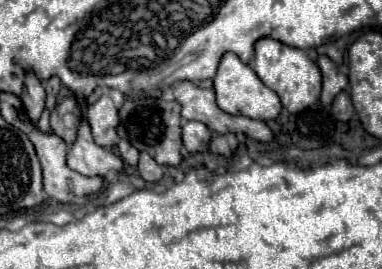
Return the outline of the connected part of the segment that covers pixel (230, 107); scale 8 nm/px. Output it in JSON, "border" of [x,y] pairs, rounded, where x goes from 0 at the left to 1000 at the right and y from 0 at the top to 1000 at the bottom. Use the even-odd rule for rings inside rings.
{"border":[[[594,193],[584,208],[558,305],[563,305],[558,327],[563,327],[563,349],[568,349],[568,387],[594,424],[647,431],[647,439],[662,439],[662,446],[715,446],[736,416],[730,357],[678,297],[678,283],[662,268],[662,253],[652,238],[636,238],[605,193]]]}

